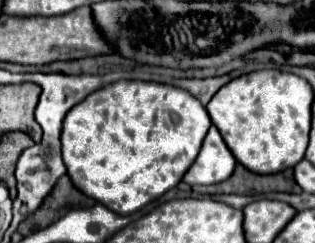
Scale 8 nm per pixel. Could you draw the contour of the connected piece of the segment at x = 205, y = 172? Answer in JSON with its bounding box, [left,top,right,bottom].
[182,126,236,186]

